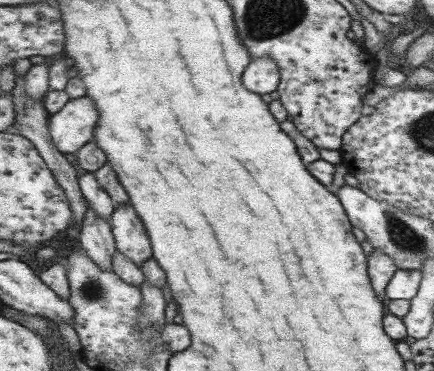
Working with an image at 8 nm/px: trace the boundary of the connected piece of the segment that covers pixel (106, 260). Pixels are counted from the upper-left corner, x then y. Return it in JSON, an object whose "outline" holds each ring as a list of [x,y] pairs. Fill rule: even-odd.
{"outline":[[[85,197],[89,205],[81,231],[81,244],[98,265],[105,270],[113,270],[115,255],[120,251],[117,246],[117,235],[114,233],[112,220],[102,217]]]}

